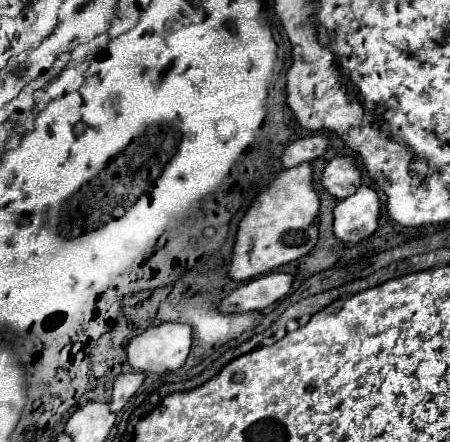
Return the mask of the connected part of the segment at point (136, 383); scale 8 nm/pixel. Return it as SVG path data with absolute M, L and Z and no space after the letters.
M124 373L114 381L114 391L112 391L112 403L110 409L114 413L122 411L128 399L142 387L146 375L144 373Z

